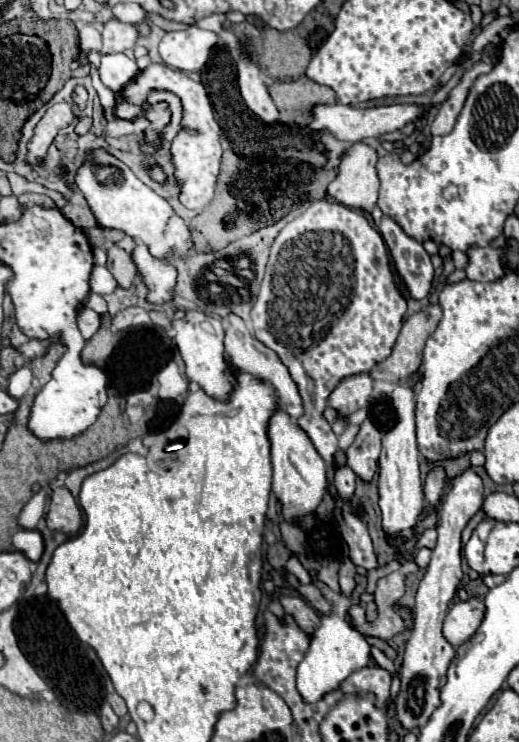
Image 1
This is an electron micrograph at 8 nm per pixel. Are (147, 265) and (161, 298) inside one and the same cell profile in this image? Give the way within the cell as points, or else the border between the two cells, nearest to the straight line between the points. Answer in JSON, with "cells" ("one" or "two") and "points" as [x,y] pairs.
{"cells":"one","points":[[160,282]]}

